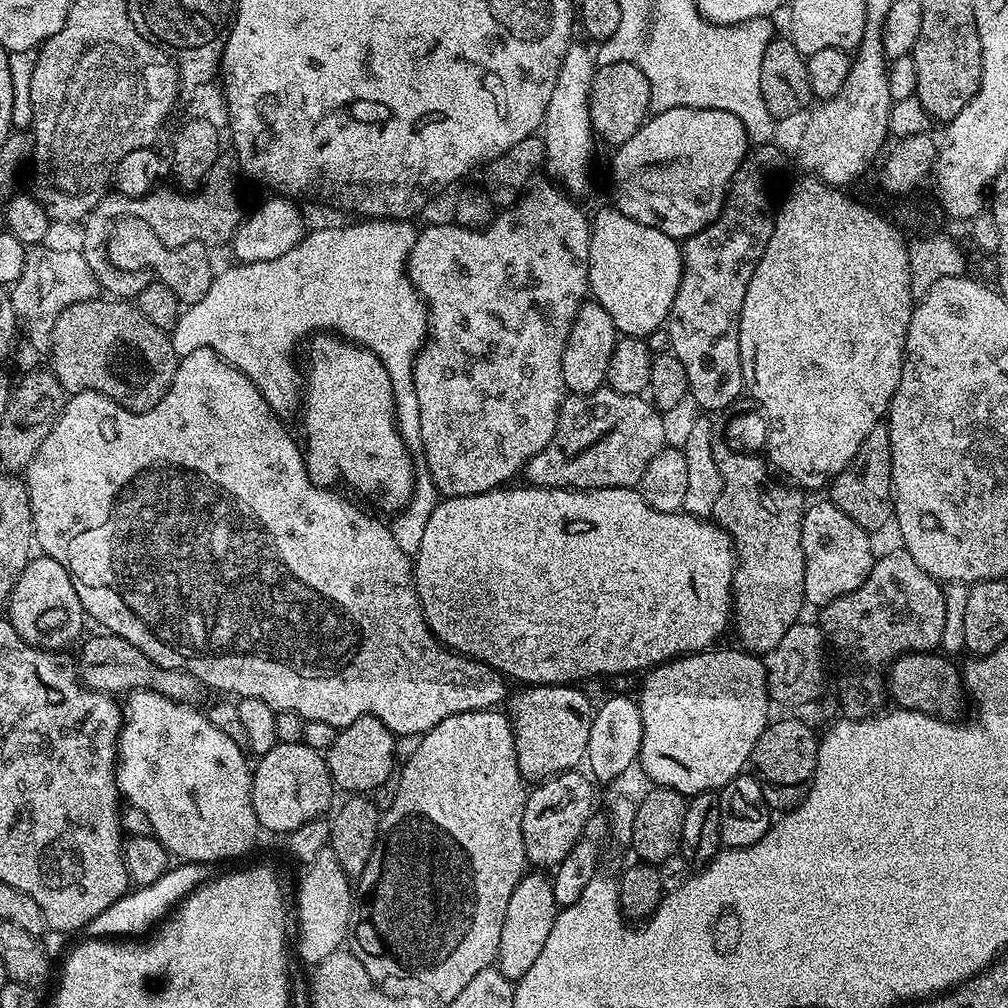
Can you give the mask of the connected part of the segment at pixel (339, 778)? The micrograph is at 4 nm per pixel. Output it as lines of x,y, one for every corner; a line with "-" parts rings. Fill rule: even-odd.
363,716
358,718
358,722
350,722
350,726
339,729
334,738
334,746
330,746
326,753
333,785
337,789
345,788
348,794
372,794
375,788
376,791
383,789
384,783
393,779
397,767
396,744
397,737
373,716

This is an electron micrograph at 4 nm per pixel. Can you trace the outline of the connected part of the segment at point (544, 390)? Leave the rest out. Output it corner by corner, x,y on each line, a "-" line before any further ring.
548,182
550,184
533,183
528,191
520,197
519,204
513,204
511,208
497,211
496,216
489,222
485,228
463,228
461,224
449,222
449,224
432,224
429,228
421,227
416,233
416,241
408,255
408,276
412,280
412,285
420,294
420,299
424,301
428,310
428,319
430,321
430,331
427,340
424,342
423,348
416,356
416,365
412,367
412,385
414,386
414,394
418,398
418,414
420,415
420,448
424,452
424,460
426,463
426,471
432,475
432,481
436,487
437,493
441,497
462,498
463,496
473,496
474,494
482,494
483,492
491,492
493,488
507,485
516,475
523,473
527,469
529,462
537,456
542,450
550,447
552,439
558,434
558,426
561,427
560,407
563,406
566,399
566,389
564,387
564,375
562,374
562,358
564,351
568,345
570,332
574,326
574,318
578,314
582,301
589,295
588,286
588,259
590,258
590,216
587,216
578,205
577,202
559,183

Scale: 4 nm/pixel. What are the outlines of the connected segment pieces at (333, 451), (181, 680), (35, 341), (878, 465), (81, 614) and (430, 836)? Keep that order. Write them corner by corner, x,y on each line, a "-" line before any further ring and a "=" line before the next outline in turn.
339,334
313,335
306,347
308,372
306,368
306,387
302,392
302,448
308,477
321,486
336,486
341,480
349,484
358,495
365,496
373,504
373,509
381,508
391,514
401,513
412,501
417,469
412,468
413,453
396,425
396,399
392,379
390,374
386,374
386,366
382,366
382,362
368,348
353,344
=
99,635
90,637
88,641
85,639
79,645
81,648
80,656
78,655
76,660
76,671
78,679
84,687
95,692
109,694
117,694
116,692
126,694
131,690
147,690
175,700
177,704
189,706
200,704
202,685
188,672
173,668
160,668
154,662
150,662
150,658
146,658
146,654
142,654
142,650
138,650
138,646
126,642
121,636
=
32,246
27,249
22,274
10,288
14,310
19,323
22,325
23,335
24,332
28,335
28,340
34,347
44,349
49,347
52,327
58,318
58,314
62,314
62,310
66,310
66,306
74,306
74,302
97,299
99,292
96,291
100,288
95,274
92,273
91,266
88,265
89,257
83,251
77,250
75,252
72,248
47,248
44,246
=
882,422
866,434
866,442
858,450
856,457
846,466
846,470
831,481
831,499
847,514
854,518
858,526
862,526
869,534
876,534
879,528
891,525
894,520
894,505
892,503
892,455
890,454
890,434
887,423
=
40,554
29,559
26,570
22,570
8,599
6,619
26,643
49,652
59,652
71,649
71,644
75,645
81,639
86,613
74,590
74,582
70,582
70,574
66,574
54,558
=
503,711
454,714
423,733
415,744
416,749
409,754
404,769
403,764
399,769
398,794
390,797
387,801
388,809
385,807
380,817
380,833
362,877
363,883
372,885
368,888
368,897
361,904
359,901
355,905
354,919
350,925
350,951
358,958
358,962
362,962
362,966
366,966
373,980
384,982
383,980
388,980
391,976
410,976
415,972
416,979
424,984
430,982
433,992
431,995
437,1001
440,999
450,1002
458,994
462,994
470,978
482,974
482,970
491,968
496,963
498,942
502,942
502,922
506,918
506,906
510,902
510,894
514,894
514,886
518,886
520,877
525,875
528,864
522,840
522,810
528,801
529,789
516,762
516,740
512,736
512,721

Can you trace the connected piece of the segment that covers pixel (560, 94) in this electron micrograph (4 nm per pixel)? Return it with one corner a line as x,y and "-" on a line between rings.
573,40
568,44
566,57
558,72
558,79
550,94
549,105
541,125
544,137
544,168
555,181
558,181
571,195
579,196
588,188
588,166
592,146
596,143
590,122
589,92
592,89
593,74
596,69
595,57
591,56
587,43

